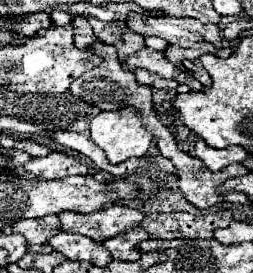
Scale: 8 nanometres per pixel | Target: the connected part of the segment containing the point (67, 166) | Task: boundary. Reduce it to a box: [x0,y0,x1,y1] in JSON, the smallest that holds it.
[27,152,87,180]

